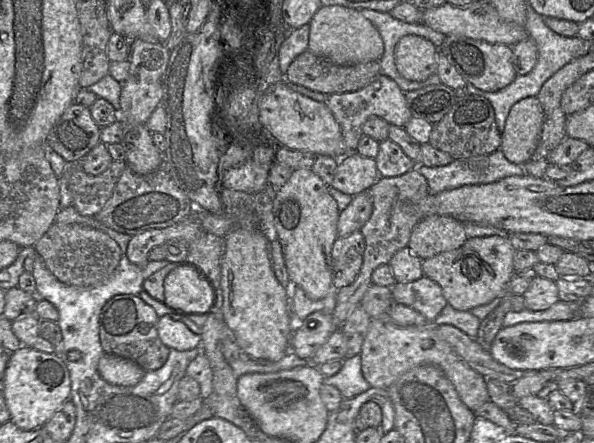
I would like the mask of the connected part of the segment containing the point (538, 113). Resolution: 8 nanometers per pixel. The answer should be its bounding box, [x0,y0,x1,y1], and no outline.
[501,97,544,165]

